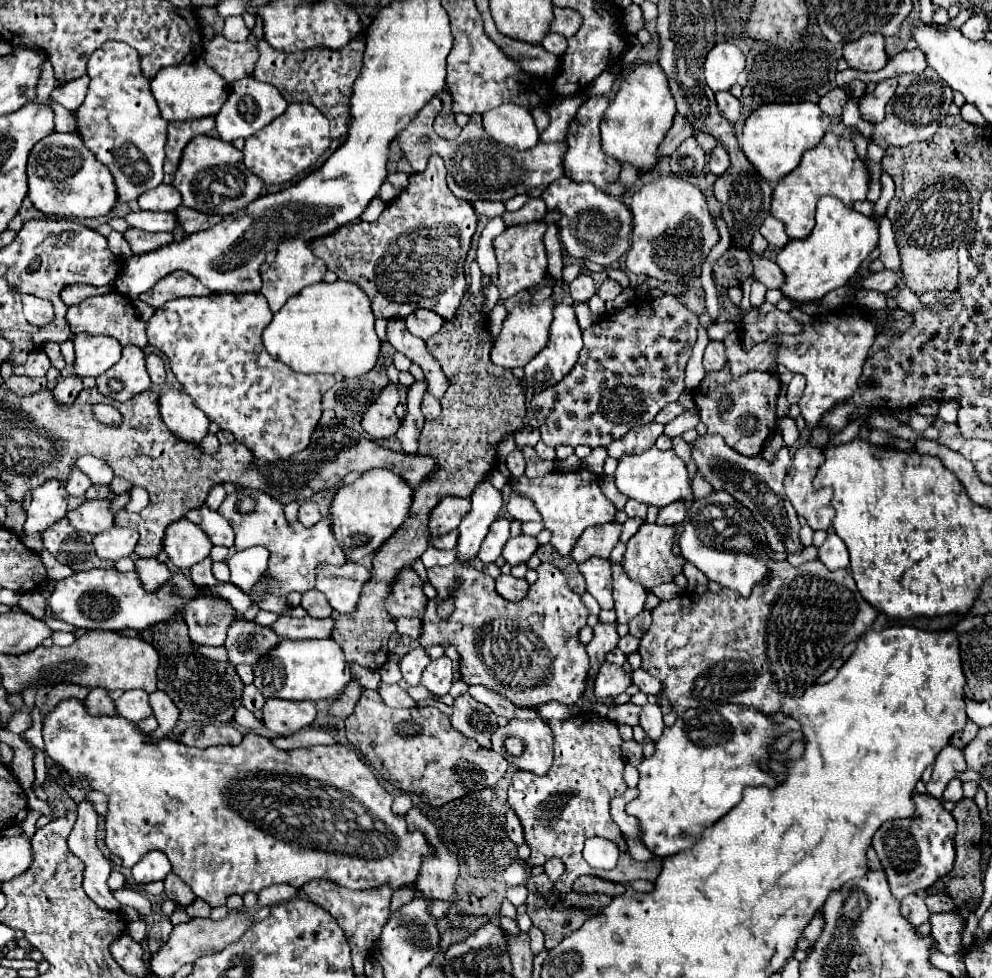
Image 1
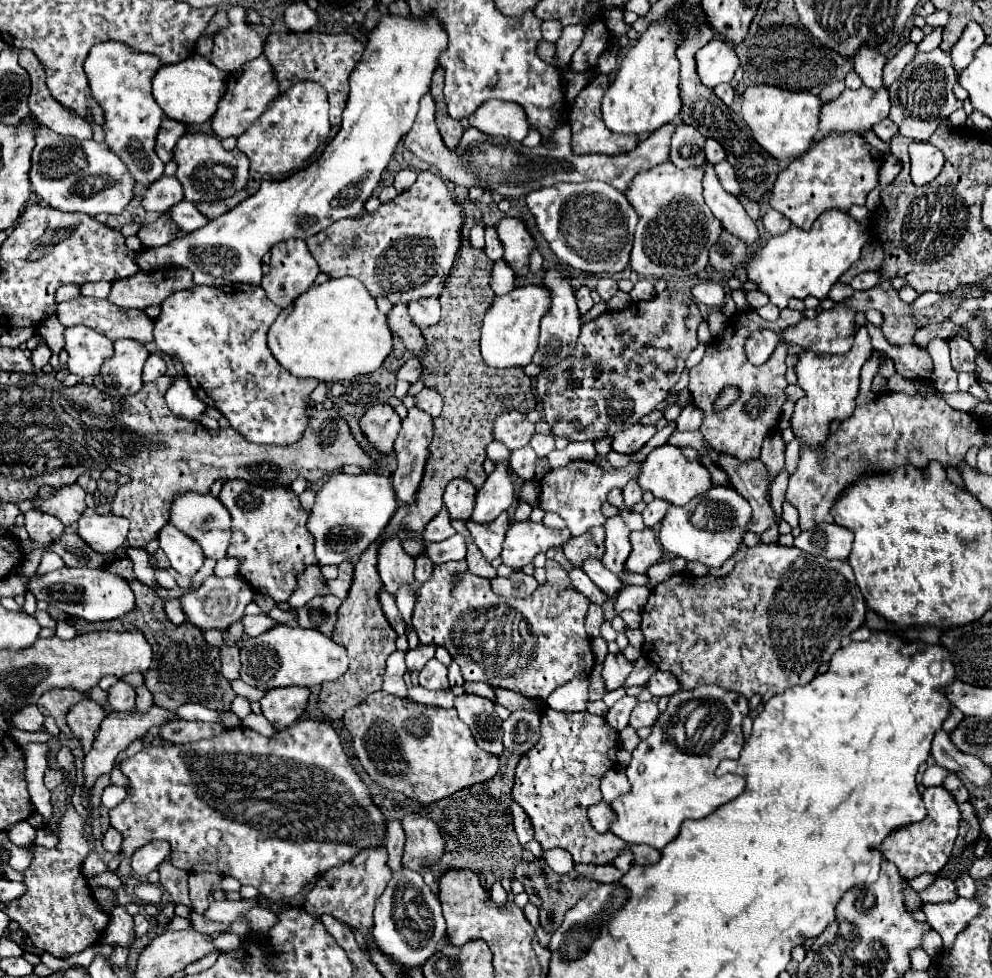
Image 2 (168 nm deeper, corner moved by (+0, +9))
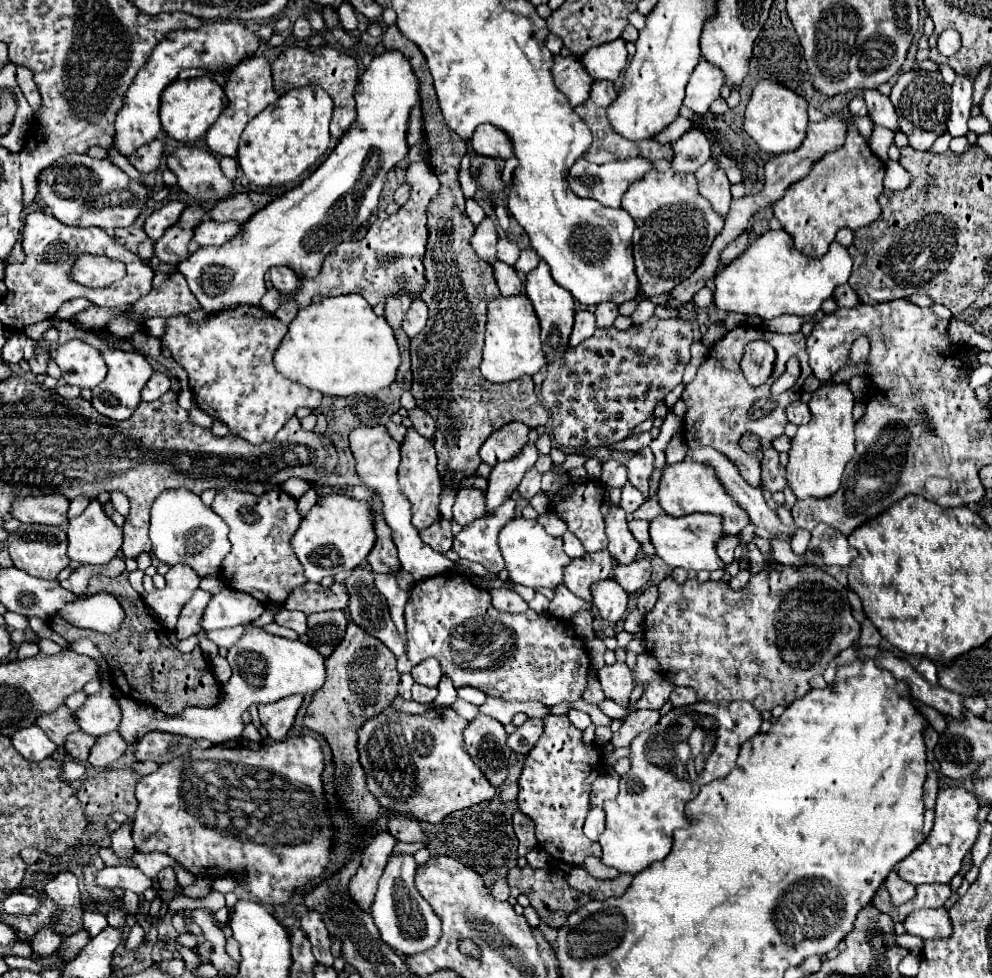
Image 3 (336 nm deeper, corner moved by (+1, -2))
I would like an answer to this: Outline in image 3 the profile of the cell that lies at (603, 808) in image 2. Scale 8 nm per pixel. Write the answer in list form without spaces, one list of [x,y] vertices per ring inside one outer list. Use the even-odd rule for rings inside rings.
[[[592,806],[590,812],[588,812],[588,816],[586,816],[586,822],[584,822],[584,834],[592,842],[596,842],[602,830],[604,830],[604,810]]]

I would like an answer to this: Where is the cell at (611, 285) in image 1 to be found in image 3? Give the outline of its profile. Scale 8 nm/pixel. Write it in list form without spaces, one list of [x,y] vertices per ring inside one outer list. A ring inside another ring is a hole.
[[[604,302],[604,304],[598,304],[596,306],[596,326],[598,328],[608,328],[612,326],[614,318],[618,316],[618,306],[612,304],[612,302]]]

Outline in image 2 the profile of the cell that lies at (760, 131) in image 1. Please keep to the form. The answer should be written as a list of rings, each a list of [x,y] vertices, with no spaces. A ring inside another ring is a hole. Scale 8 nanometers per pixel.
[[[751,85],[741,95],[741,113],[745,123],[751,127],[753,137],[757,143],[767,151],[773,153],[775,159],[797,159],[805,153],[811,145],[813,135],[817,133],[819,125],[819,111],[821,101],[811,93],[793,93],[773,85]]]

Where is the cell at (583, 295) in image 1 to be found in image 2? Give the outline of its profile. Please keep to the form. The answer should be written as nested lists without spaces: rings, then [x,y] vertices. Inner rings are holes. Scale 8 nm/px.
[[[581,287],[579,291],[575,291],[575,297],[577,297],[577,307],[579,307],[581,317],[587,315],[591,311],[591,307],[595,305],[593,299],[591,299],[591,295],[589,295],[589,289],[587,287]]]

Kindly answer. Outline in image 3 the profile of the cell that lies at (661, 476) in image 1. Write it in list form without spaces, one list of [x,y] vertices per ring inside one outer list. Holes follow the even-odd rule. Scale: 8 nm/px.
[[[678,462],[678,464],[670,464],[664,468],[662,476],[660,476],[660,486],[658,486],[658,502],[660,506],[666,510],[666,514],[670,516],[688,516],[694,512],[710,512],[710,514],[722,514],[724,516],[724,534],[732,536],[732,534],[740,534],[744,530],[744,526],[750,524],[750,518],[746,514],[746,510],[742,510],[728,494],[726,490],[720,486],[716,474],[712,468],[696,464],[696,462]]]

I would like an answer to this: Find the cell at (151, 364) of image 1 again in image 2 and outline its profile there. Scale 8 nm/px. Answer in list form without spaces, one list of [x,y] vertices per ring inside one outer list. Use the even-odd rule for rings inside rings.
[[[153,353],[153,355],[149,355],[149,359],[147,359],[147,363],[145,363],[143,381],[145,381],[145,383],[151,383],[151,381],[155,381],[155,379],[161,377],[161,375],[165,375],[165,361],[161,359],[161,355]]]

